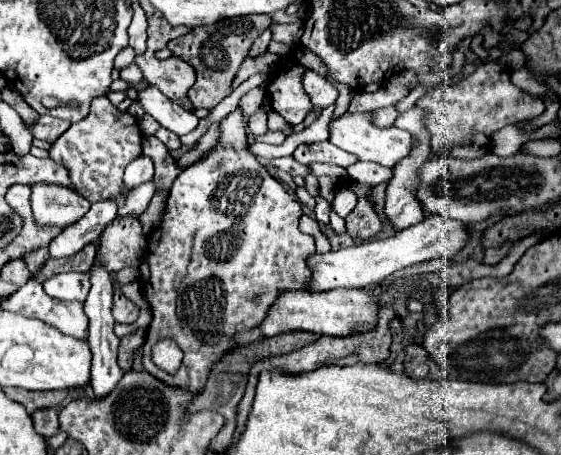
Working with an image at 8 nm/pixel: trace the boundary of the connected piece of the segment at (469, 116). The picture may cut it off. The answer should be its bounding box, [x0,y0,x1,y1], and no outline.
[418,61,544,157]

